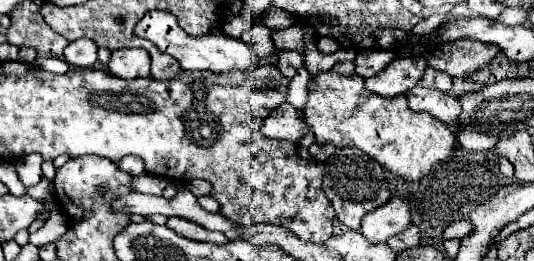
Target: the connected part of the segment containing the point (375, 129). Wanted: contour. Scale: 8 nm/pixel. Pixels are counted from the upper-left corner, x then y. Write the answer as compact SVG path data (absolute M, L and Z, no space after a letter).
M334 71L318 73L314 77L314 85L308 89L310 89L310 97L306 103L304 121L314 131L316 143L320 143L320 145L332 143L334 147L340 147L340 149L342 147L356 147L364 153L370 153L374 161L378 161L382 167L386 167L396 177L402 177L406 181L422 181L442 161L448 161L452 157L452 153L456 151L456 137L448 129L448 125L444 125L440 119L432 117L430 113L412 111L408 107L404 95L384 99L384 97L368 91L364 87L364 79L360 75L348 75L346 77L346 75L338 75Z

